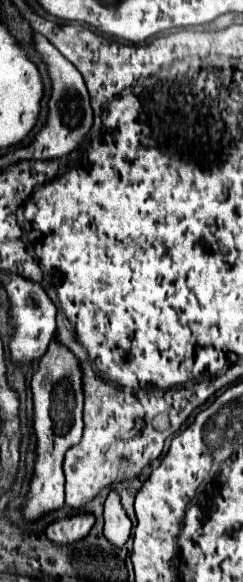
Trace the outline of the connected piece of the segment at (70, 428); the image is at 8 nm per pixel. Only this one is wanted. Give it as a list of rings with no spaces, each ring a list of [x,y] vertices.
[[[58,333],[48,345],[48,351],[38,359],[36,371],[32,375],[32,393],[34,393],[34,433],[36,433],[36,473],[30,483],[30,493],[24,507],[26,519],[38,519],[42,513],[58,509],[64,505],[64,453],[74,447],[84,433],[84,385],[82,385],[82,367],[80,361],[68,347],[58,341]]]

